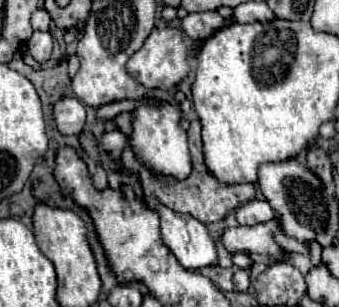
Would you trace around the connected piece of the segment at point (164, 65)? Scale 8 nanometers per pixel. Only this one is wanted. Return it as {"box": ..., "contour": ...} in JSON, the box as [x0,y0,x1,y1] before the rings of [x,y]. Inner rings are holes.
{"box":[126,27,188,89],"contour":[[[172,27],[164,29],[152,29],[144,45],[128,59],[126,71],[130,77],[134,77],[140,85],[146,89],[170,89],[176,87],[188,73],[188,63],[186,63],[186,45],[182,41],[180,31]]]}

